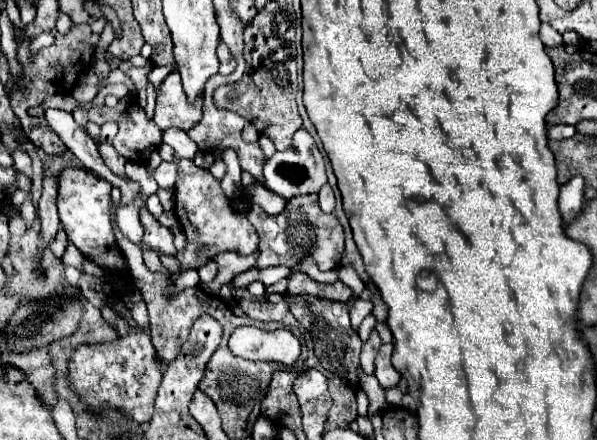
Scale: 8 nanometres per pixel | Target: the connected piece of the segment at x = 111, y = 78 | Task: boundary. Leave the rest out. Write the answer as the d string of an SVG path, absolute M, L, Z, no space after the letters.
M119 69L112 70L110 74L108 75L108 78L106 78L106 80L103 80L100 83L101 89L112 83L123 83L128 87L129 94L135 93L135 86L133 82L126 74L124 74Z

